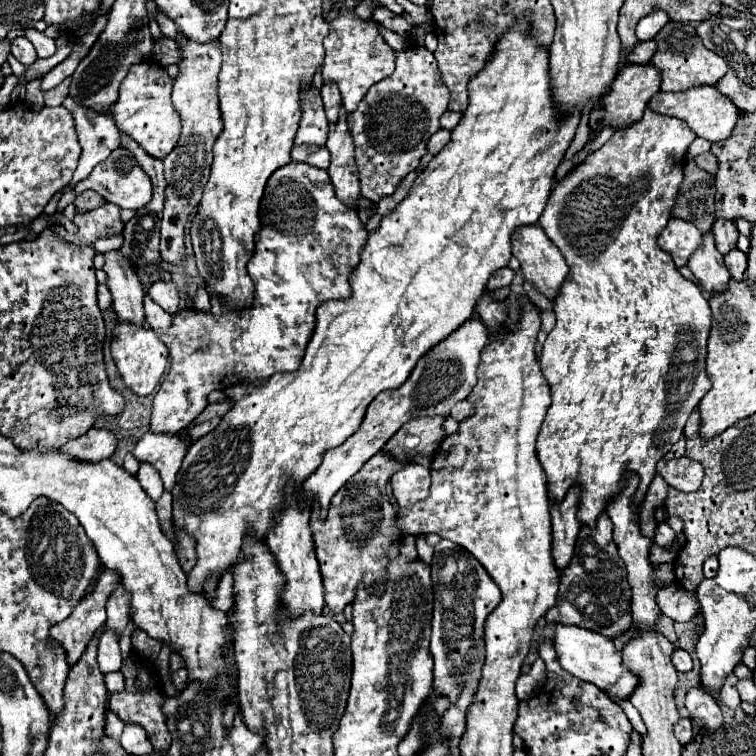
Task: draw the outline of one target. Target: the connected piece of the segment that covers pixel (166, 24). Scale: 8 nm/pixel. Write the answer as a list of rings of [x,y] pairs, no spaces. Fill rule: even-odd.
[[[157,10],[157,18],[155,20],[159,22],[159,28],[167,38],[177,38],[177,26],[175,26],[175,22],[171,18],[167,18],[161,10]]]

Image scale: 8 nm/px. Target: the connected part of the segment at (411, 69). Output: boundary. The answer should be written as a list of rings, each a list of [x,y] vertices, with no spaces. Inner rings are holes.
[[[421,46],[397,52],[395,72],[373,84],[347,124],[355,140],[355,160],[359,166],[361,194],[373,202],[393,196],[399,182],[419,168],[427,152],[427,140],[441,128],[439,118],[447,110],[449,90],[443,84],[433,52]]]

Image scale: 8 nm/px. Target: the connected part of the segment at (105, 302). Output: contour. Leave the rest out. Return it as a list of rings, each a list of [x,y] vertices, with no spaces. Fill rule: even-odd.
[[[99,284],[99,288],[97,288],[97,304],[99,304],[99,308],[101,310],[107,310],[109,306],[111,306],[111,292],[109,292],[109,288],[105,286],[105,284]]]

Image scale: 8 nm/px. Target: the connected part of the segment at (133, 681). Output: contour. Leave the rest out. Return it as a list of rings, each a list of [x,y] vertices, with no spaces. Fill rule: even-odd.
[[[129,656],[127,660],[123,660],[121,672],[125,676],[125,690],[121,692],[113,692],[109,694],[109,708],[111,712],[115,712],[125,724],[137,724],[147,732],[147,738],[151,740],[155,752],[167,752],[169,744],[171,744],[171,734],[167,730],[167,718],[163,714],[163,704],[167,700],[165,692],[157,688],[157,672],[149,672],[149,670],[141,670],[141,666],[137,664],[137,658]]]

